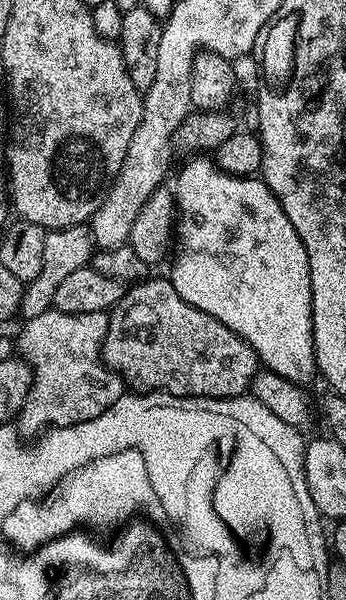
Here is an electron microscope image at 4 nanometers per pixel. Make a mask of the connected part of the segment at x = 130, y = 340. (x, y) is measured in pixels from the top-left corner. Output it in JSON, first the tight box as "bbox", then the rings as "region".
{"bbox":[101,278,259,399],"region":[[[153,278],[132,284],[116,307],[108,312],[109,324],[101,346],[101,357],[106,365],[137,393],[181,395],[185,399],[230,399],[246,394],[259,372],[257,351],[227,325],[183,301],[168,278]]]}

